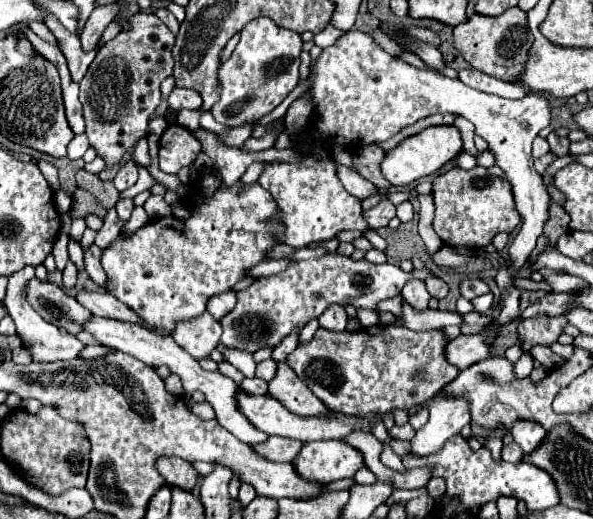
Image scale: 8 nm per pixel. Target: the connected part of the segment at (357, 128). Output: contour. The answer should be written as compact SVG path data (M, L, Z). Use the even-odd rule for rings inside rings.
M358 30L346 32L334 46L322 50L310 90L314 96L314 116L310 126L298 134L294 145L302 160L294 164L272 162L258 180L282 210L282 220L286 222L284 244L304 248L312 242L330 240L340 230L366 228L361 201L350 195L336 176L336 162L332 158L334 144L346 148L374 144L388 140L420 118L448 112L464 116L476 126L476 134L490 144L496 166L502 168L506 180L512 184L516 210L524 218L524 224L508 248L510 264L512 270L518 270L528 262L548 218L548 194L542 176L534 170L534 158L530 154L534 138L550 124L550 106L544 96L528 94L522 100L508 100L474 90L460 80L392 58L368 34Z

